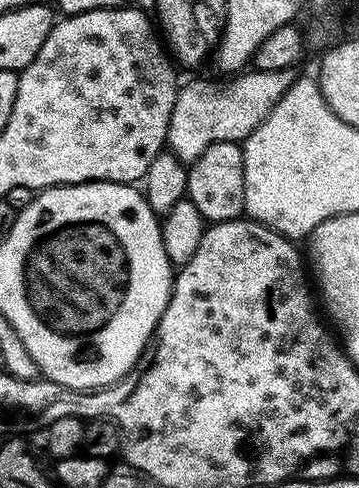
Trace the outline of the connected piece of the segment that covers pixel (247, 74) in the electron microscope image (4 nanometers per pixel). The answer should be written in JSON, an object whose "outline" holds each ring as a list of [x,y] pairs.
{"outline":[[[246,70],[234,74],[225,84],[204,83],[197,79],[178,90],[175,109],[171,109],[171,121],[167,129],[167,147],[174,157],[188,165],[211,145],[219,141],[241,143],[271,113],[273,106],[287,93],[295,78],[292,70]]]}

